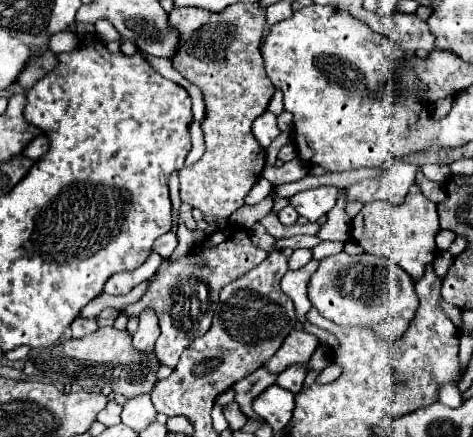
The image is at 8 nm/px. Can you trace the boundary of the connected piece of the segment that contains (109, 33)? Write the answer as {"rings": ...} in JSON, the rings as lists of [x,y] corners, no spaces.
{"rings":[[[100,19],[100,21],[96,21],[94,25],[96,25],[96,33],[100,35],[100,39],[102,39],[104,43],[110,43],[110,41],[120,41],[120,43],[122,43],[122,35],[112,27],[112,23]]]}

